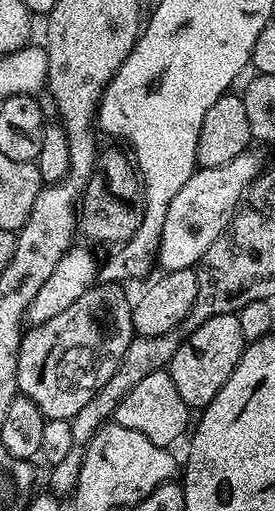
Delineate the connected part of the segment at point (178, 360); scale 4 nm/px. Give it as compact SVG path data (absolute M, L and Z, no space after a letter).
M238 314L209 317L201 329L193 329L189 337L173 353L173 361L169 365L173 385L177 385L177 393L181 393L181 401L185 401L188 408L202 409L221 393L221 385L229 381L229 373L237 369L243 356L243 349L248 344L245 333L241 333L241 321Z

